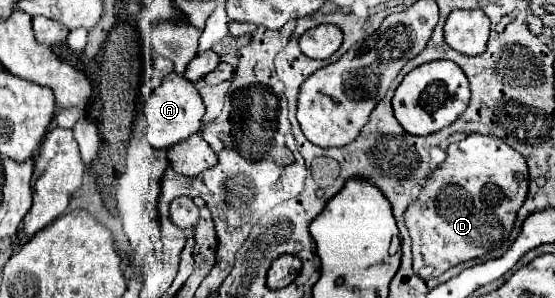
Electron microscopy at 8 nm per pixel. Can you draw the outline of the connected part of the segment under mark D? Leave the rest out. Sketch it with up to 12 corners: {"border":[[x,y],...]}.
{"border":[[471,133],[409,207],[413,271],[501,247],[529,193],[521,153]]}

